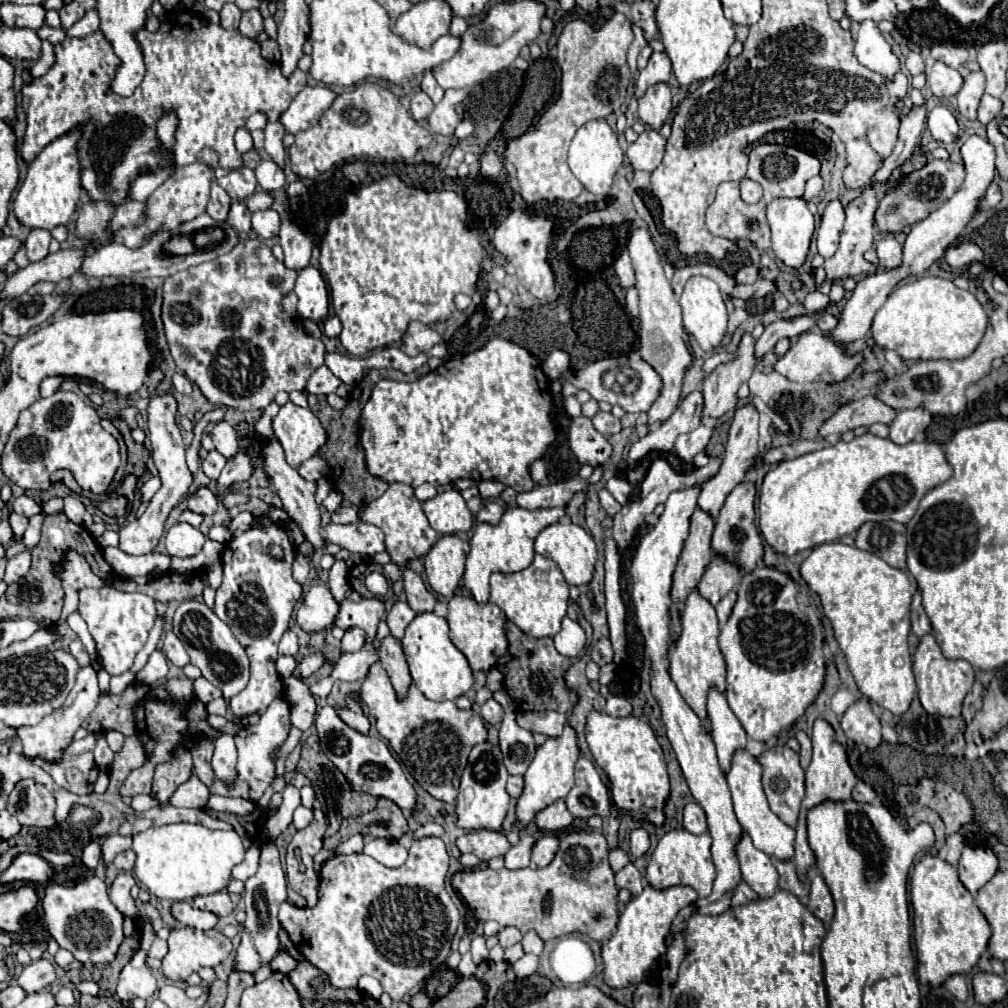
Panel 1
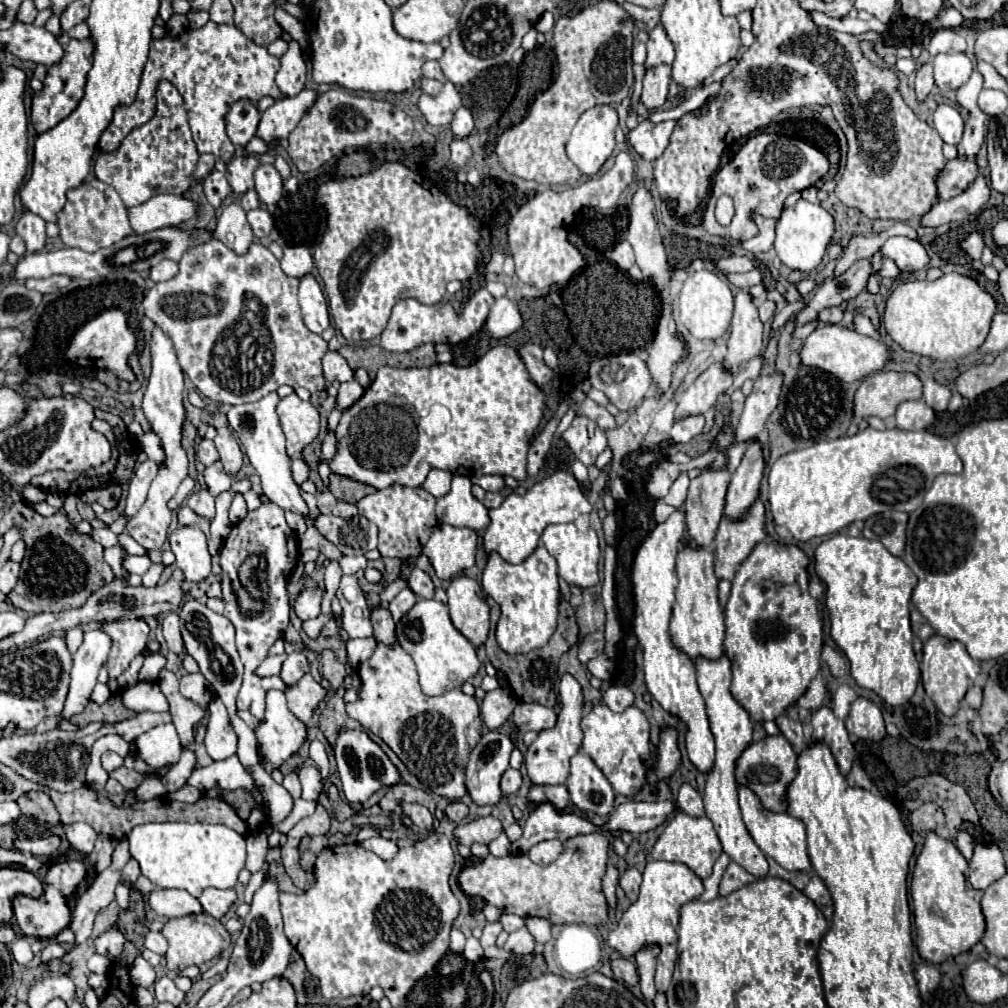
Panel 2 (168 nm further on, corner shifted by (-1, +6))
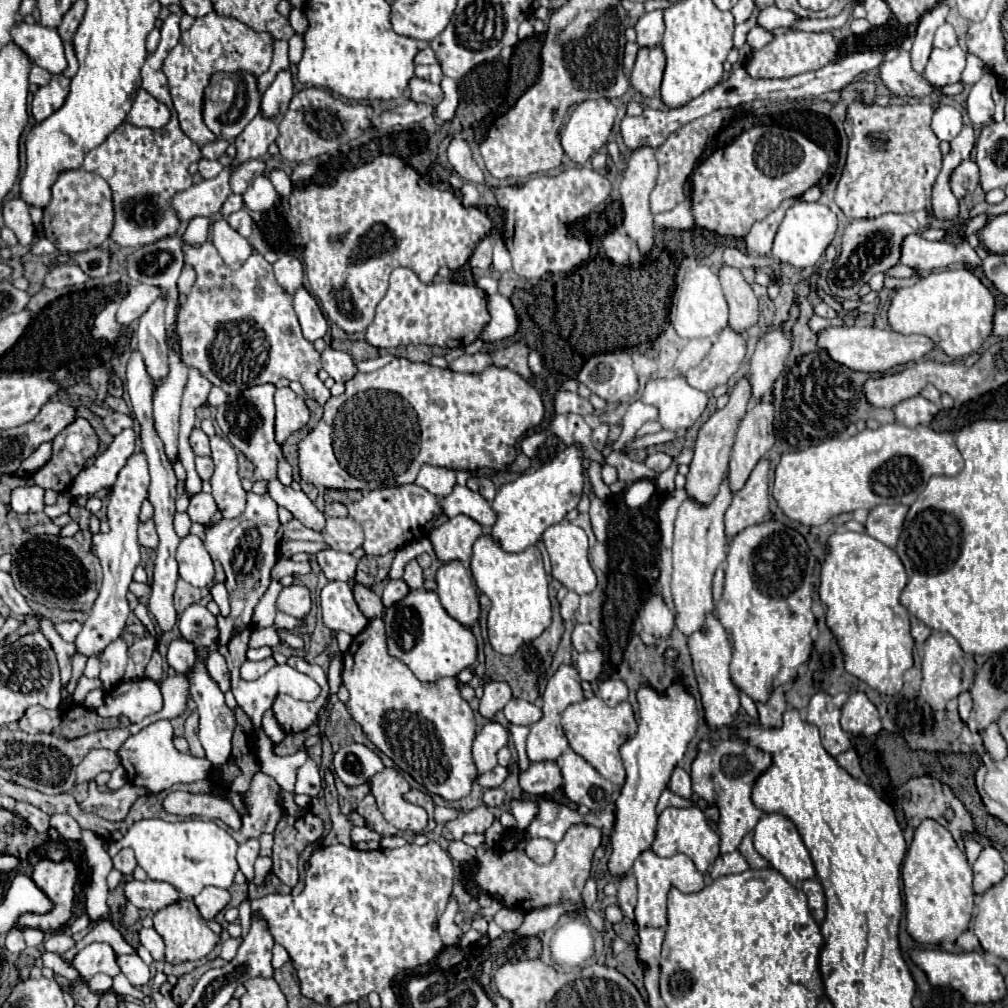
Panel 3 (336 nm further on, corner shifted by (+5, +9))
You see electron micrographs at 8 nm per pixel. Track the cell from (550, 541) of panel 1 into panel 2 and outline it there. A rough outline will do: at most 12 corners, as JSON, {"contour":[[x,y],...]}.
{"contour":[[548,525],[542,543],[558,575],[578,587],[598,577],[598,535]]}

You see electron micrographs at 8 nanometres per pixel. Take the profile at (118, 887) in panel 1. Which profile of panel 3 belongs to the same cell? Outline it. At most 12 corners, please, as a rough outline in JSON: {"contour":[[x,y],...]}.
{"contour":[[122,848],[114,858],[114,868],[132,876],[136,858],[130,848]]}

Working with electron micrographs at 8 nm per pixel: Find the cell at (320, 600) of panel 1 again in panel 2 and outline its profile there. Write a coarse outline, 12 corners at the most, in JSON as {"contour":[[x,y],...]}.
{"contour":[[304,589],[294,611],[302,621],[320,615],[324,589]]}

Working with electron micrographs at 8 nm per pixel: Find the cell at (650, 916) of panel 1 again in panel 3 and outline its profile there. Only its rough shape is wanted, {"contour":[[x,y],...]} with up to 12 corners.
{"contour":[[686,854],[636,858],[638,926],[666,926],[666,894],[700,892],[702,872]]}

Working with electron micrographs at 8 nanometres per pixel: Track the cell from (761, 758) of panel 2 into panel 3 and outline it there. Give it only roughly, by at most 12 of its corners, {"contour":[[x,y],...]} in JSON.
{"contour":[[702,740],[692,790],[718,808],[720,854],[760,816],[750,796],[770,754]]}

